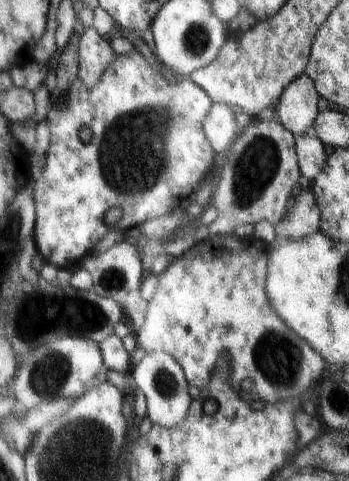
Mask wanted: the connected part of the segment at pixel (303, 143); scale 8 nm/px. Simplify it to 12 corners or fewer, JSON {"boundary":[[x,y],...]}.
{"boundary":[[313,133],[295,136],[301,175],[311,182],[329,149]]}

